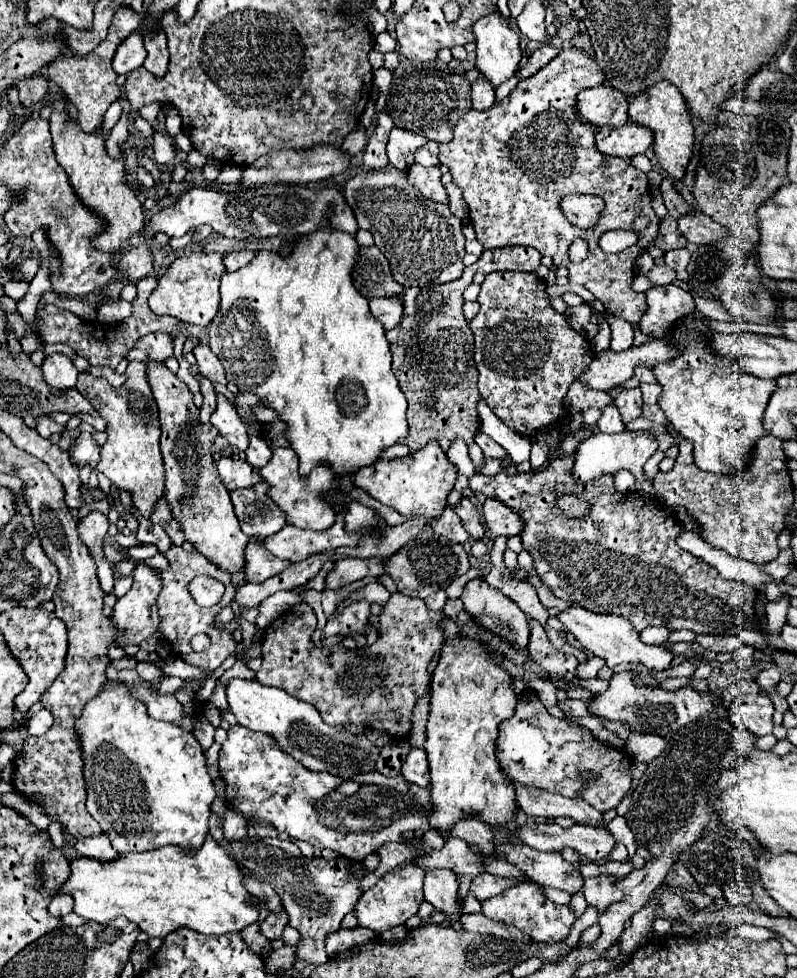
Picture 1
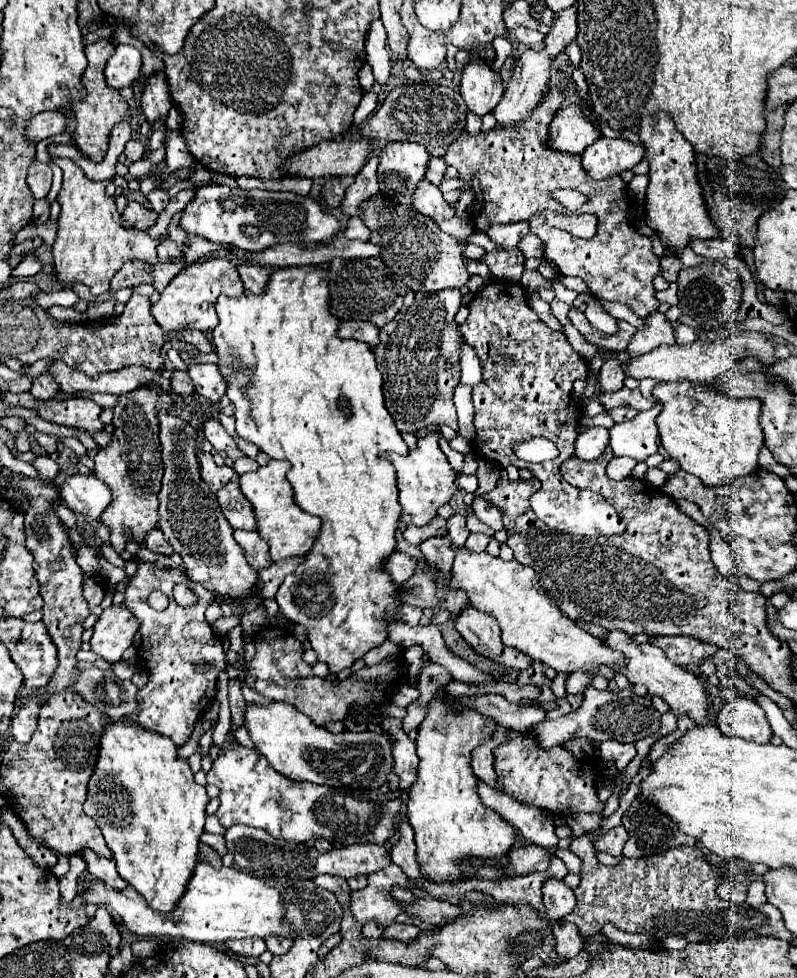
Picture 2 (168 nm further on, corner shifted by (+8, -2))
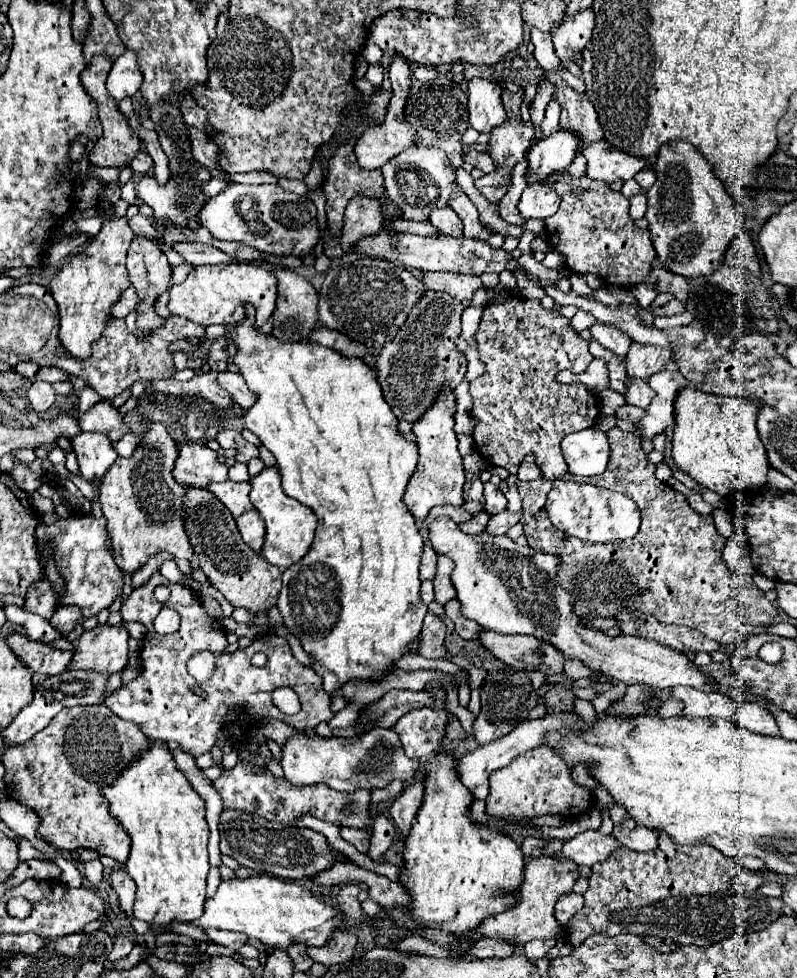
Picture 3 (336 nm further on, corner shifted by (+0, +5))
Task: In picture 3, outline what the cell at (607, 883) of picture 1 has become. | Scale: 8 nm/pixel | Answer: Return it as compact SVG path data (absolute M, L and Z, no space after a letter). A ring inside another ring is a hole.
M667 835L665 837L659 837L659 845L657 849L651 852L637 852L630 850L627 847L621 847L614 851L603 863L597 863L591 867L593 869L593 875L589 877L589 889L585 893L585 907L565 925L565 933L567 933L567 939L573 943L573 945L579 945L583 943L587 937L591 935L597 935L597 933L603 933L603 935L621 935L621 933L633 933L633 935L651 935L651 937L659 937L659 939L673 939L677 945L699 945L699 947L709 947L713 943L719 943L735 933L751 933L751 931L761 931L761 929L767 929L771 921L775 921L775 915L779 915L777 911L781 911L781 901L771 901L769 897L765 897L765 903L763 903L763 893L757 891L757 893L747 893L747 895L741 895L741 893L735 893L733 887L731 887L731 880L737 874L737 865L733 858L727 857L721 853L721 851L715 851L713 847L709 845L677 845L673 843Z

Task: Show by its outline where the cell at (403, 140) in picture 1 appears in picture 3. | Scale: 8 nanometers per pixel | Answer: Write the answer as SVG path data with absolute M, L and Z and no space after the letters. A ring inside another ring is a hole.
M413 145L407 151L399 153L387 165L381 167L385 177L385 189L389 199L401 207L405 219L427 223L431 209L435 207L449 207L451 191L455 191L455 169L447 159L445 151L435 147L419 147Z

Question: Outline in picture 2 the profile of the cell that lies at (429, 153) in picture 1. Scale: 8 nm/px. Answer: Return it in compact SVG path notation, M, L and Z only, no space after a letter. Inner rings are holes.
M431 156L429 158L429 164L427 164L427 180L431 182L431 184L435 184L435 186L439 186L441 184L441 180L443 180L443 172L445 172L445 162L443 162L443 158L439 158L439 156Z

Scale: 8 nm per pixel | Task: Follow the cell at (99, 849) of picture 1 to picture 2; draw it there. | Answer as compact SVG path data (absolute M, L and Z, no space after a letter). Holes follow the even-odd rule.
M83 850L83 852L79 852L79 856L87 862L87 872L93 874L97 880L101 880L109 886L115 886L117 890L123 890L125 886L129 886L123 878L119 878L113 860L97 856L93 850Z

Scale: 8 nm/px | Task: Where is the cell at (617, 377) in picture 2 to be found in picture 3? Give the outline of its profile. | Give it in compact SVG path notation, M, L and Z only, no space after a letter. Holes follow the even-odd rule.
M595 323L589 327L591 335L595 341L599 341L605 349L609 349L611 353L615 355L625 355L629 345L631 345L631 339L627 333L611 327L611 325L605 325L605 323Z

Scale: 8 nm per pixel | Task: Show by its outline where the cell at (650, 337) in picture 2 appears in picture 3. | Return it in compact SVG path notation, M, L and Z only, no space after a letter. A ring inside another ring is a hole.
M633 343L627 353L627 377L629 379L649 379L651 375L663 371L669 359L671 359L669 349Z

